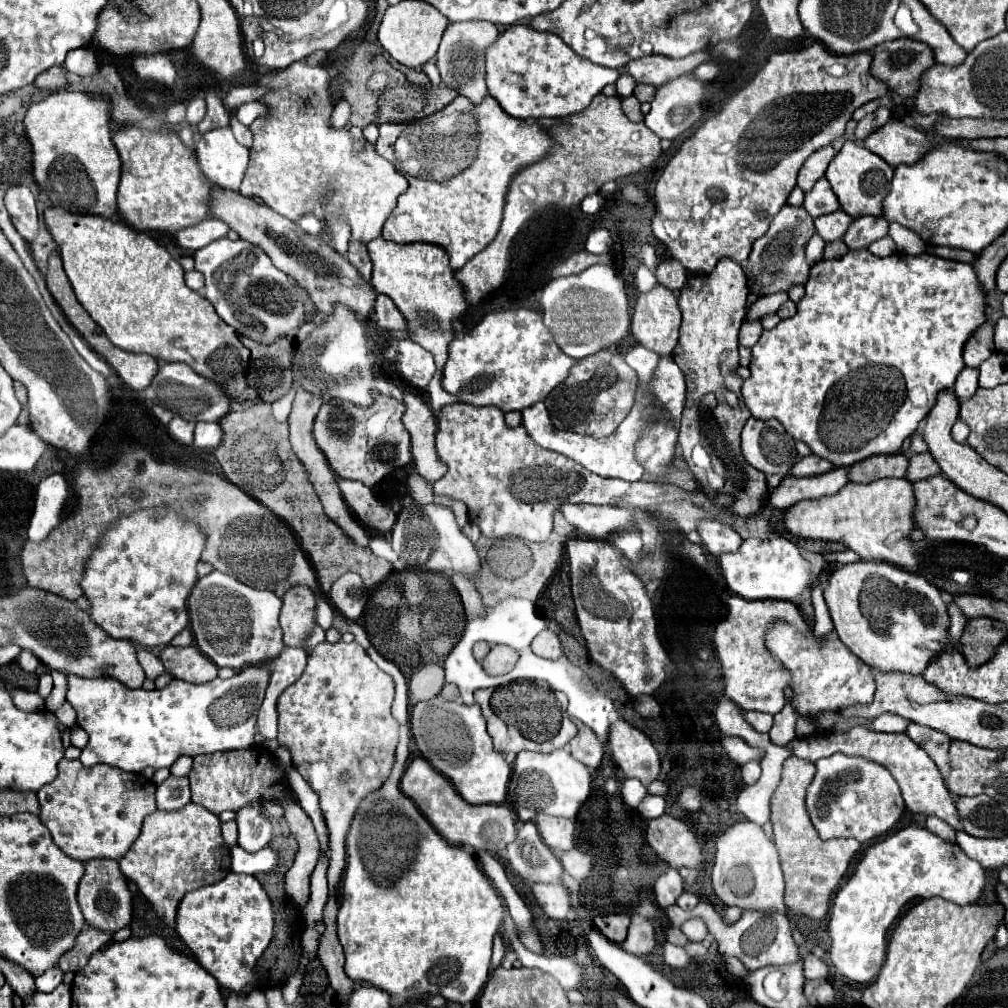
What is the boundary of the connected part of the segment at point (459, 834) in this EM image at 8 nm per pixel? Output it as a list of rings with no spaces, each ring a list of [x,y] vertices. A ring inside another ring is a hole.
[[[414,757],[404,771],[400,787],[406,797],[422,811],[430,825],[452,845],[470,845],[474,849],[484,849],[490,853],[500,853],[504,847],[514,841],[516,829],[512,811],[506,805],[470,805],[466,803],[450,785],[450,781],[438,773],[424,757]]]

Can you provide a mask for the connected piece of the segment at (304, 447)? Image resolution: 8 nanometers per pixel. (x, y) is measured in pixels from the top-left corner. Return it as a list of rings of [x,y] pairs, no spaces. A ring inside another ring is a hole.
[[[296,391],[294,407],[292,407],[292,413],[290,413],[290,417],[288,417],[292,449],[294,449],[294,453],[298,455],[298,459],[304,463],[304,467],[306,467],[306,471],[308,471],[308,475],[310,475],[310,481],[314,483],[314,489],[316,489],[316,493],[318,493],[322,505],[324,505],[326,515],[328,515],[336,525],[340,525],[340,527],[346,531],[346,535],[350,535],[350,539],[352,539],[356,545],[368,545],[368,533],[358,525],[360,521],[358,521],[354,515],[350,515],[348,507],[346,507],[346,503],[344,503],[344,499],[342,499],[342,495],[340,495],[340,489],[338,489],[338,485],[336,485],[336,479],[334,479],[334,475],[332,475],[332,469],[328,467],[324,453],[318,449],[318,445],[316,445],[316,441],[314,441],[314,437],[312,437],[312,423],[314,423],[314,417],[316,417],[320,405],[322,405],[322,399],[310,395],[308,391]]]

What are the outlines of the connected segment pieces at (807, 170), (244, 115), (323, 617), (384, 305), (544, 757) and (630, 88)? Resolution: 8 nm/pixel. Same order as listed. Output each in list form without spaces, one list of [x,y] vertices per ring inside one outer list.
[[[832,145],[822,147],[820,151],[812,153],[812,155],[806,159],[806,163],[802,165],[802,169],[800,169],[800,173],[798,173],[798,183],[796,183],[796,185],[798,185],[804,193],[808,193],[808,191],[814,187],[814,183],[826,173],[828,163],[832,161],[834,155],[836,155],[836,151],[832,149]]]
[[[252,101],[252,103],[242,105],[242,107],[240,107],[240,115],[236,115],[236,117],[238,117],[240,123],[250,125],[256,117],[260,117],[260,115],[264,115],[264,113],[266,113],[266,107],[264,107],[260,101]]]
[[[328,601],[318,603],[318,607],[316,607],[316,623],[320,627],[326,627],[326,629],[332,627],[332,607],[330,607]]]
[[[378,295],[376,307],[374,307],[374,315],[376,315],[378,327],[384,329],[384,331],[406,329],[406,319],[404,319],[404,315],[398,311],[398,307],[396,307],[386,295]]]
[[[566,747],[556,749],[552,753],[520,751],[514,761],[508,799],[522,821],[532,821],[534,815],[542,811],[554,817],[576,817],[578,809],[590,795],[590,781],[590,769],[576,761]]]
[[[622,73],[622,75],[618,77],[618,81],[616,81],[618,95],[624,95],[624,97],[628,97],[628,95],[632,95],[632,93],[634,93],[634,87],[636,87],[634,79],[630,79],[630,75],[626,75],[626,73]]]

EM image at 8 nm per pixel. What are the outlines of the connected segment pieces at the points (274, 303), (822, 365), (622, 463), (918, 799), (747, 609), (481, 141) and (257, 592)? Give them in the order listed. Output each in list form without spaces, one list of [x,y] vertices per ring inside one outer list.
[[[216,239],[194,253],[196,269],[206,277],[204,297],[214,305],[216,313],[234,327],[260,343],[272,343],[282,335],[296,335],[306,315],[306,293],[282,271],[278,271],[268,255],[242,239]]]
[[[850,249],[846,255],[838,259],[818,261],[816,265],[812,265],[810,279],[806,283],[806,295],[798,303],[798,313],[790,319],[780,321],[774,329],[764,331],[760,341],[752,347],[752,359],[750,359],[752,375],[742,385],[744,403],[750,409],[752,417],[762,419],[762,421],[778,419],[796,441],[806,443],[812,449],[812,453],[828,459],[830,463],[834,463],[834,467],[850,467],[872,455],[898,453],[904,439],[908,439],[918,429],[920,421],[930,413],[930,409],[936,403],[938,393],[954,385],[958,373],[964,367],[962,347],[966,339],[970,337],[970,333],[976,329],[976,325],[984,323],[984,319],[986,319],[986,297],[978,285],[974,269],[968,263],[942,259],[930,253],[906,255],[906,253],[896,251],[888,257],[876,257],[868,249]]]
[[[638,387],[636,403],[634,403],[630,415],[620,423],[620,427],[610,437],[594,439],[588,435],[554,429],[544,403],[536,403],[536,405],[524,409],[522,425],[526,427],[526,431],[534,439],[534,443],[538,443],[540,447],[544,447],[548,451],[558,451],[558,453],[574,459],[576,463],[580,463],[582,467],[586,467],[588,471],[592,471],[600,477],[618,477],[624,481],[638,481],[644,471],[642,471],[642,465],[638,463],[638,459],[634,459],[634,439],[638,439],[638,427],[642,427],[642,411],[646,411],[646,407],[642,407],[642,391],[646,391],[646,387]]]
[[[854,727],[846,733],[814,733],[808,737],[796,737],[790,743],[786,743],[784,747],[790,751],[790,755],[796,755],[810,763],[814,763],[822,757],[830,757],[834,753],[864,757],[868,761],[880,763],[892,773],[892,777],[900,785],[906,807],[912,813],[934,815],[938,819],[944,819],[956,831],[962,831],[962,823],[958,819],[958,809],[954,807],[954,799],[952,799],[950,791],[946,789],[936,763],[906,733],[878,733],[878,731],[872,731],[866,727]]]
[[[738,595],[728,599],[728,615],[716,625],[714,645],[724,673],[726,697],[740,705],[744,711],[754,709],[776,715],[786,705],[784,689],[790,683],[790,675],[780,669],[778,661],[774,661],[764,647],[764,631],[774,619],[794,623],[800,631],[808,629],[800,609],[794,603],[782,603],[776,599],[762,599],[754,603],[750,599],[738,599]]]
[[[490,95],[480,105],[470,105],[466,97],[456,97],[442,111],[412,123],[382,123],[380,139],[376,143],[378,155],[392,161],[392,165],[408,179],[408,189],[398,197],[398,205],[386,219],[382,237],[400,245],[432,243],[446,249],[450,267],[458,271],[470,257],[492,243],[500,229],[504,195],[512,177],[526,165],[542,159],[550,149],[550,137],[534,119],[516,119],[506,115]]]
[[[212,571],[198,579],[188,597],[190,629],[198,649],[218,667],[240,671],[250,665],[264,665],[274,661],[282,649],[282,631],[278,625],[282,599],[268,589],[252,589],[230,575]]]

